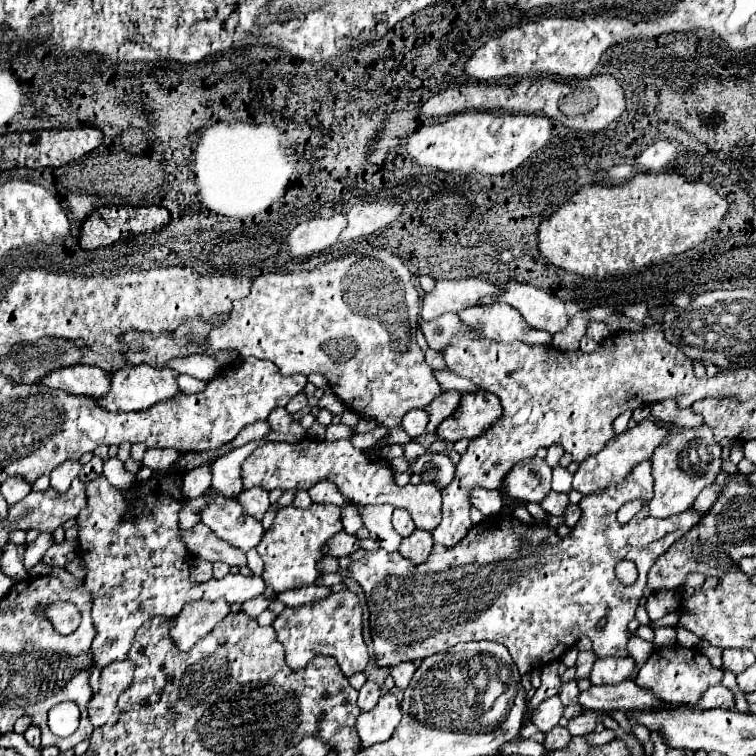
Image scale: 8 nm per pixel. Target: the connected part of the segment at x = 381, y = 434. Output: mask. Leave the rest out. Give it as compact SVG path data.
M377 427L377 429L371 431L371 433L363 433L363 435L355 435L355 437L351 437L351 443L353 443L357 449L367 451L367 449L373 449L373 447L383 445L385 439L387 439L387 433L389 433L389 429L385 429L385 427Z

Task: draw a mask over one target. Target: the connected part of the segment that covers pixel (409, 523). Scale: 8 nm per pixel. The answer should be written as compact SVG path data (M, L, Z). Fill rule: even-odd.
M395 509L393 511L393 527L401 537L409 537L409 533L415 531L415 523L405 509Z

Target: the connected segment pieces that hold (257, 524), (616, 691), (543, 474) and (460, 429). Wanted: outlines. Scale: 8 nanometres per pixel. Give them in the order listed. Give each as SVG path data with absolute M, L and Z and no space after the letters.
M209 487L205 495L209 495L211 501L199 509L199 515L203 523L209 523L215 535L243 551L253 549L261 541L265 533L263 523L251 517L239 505L237 497L225 497L213 487Z
M623 681L619 685L591 685L587 691L579 693L579 705L593 711L657 709L661 705L669 707L657 701L649 691L637 689L635 681Z
M539 457L515 465L509 471L503 489L503 493L525 499L529 503L541 503L549 491L551 491L551 467Z
M463 393L455 413L437 427L437 435L451 443L459 439L473 439L485 433L485 429L489 429L489 425L493 425L493 421L497 421L499 415L501 403L493 393Z

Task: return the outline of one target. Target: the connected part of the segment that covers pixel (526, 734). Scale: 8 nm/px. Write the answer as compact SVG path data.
M529 723L529 725L525 725L521 731L519 731L519 735L515 737L515 739L531 739L531 741L537 741L537 743L541 743L543 739L545 739L545 733L541 733L533 723Z

